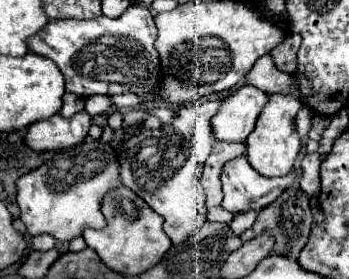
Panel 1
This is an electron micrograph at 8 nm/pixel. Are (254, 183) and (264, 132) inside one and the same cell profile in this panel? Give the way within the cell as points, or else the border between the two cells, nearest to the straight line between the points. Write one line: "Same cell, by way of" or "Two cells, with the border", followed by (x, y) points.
Two cells, with the border (246, 153), (249, 164), (261, 176), (266, 176), (267, 178), (286, 176), (293, 169)

